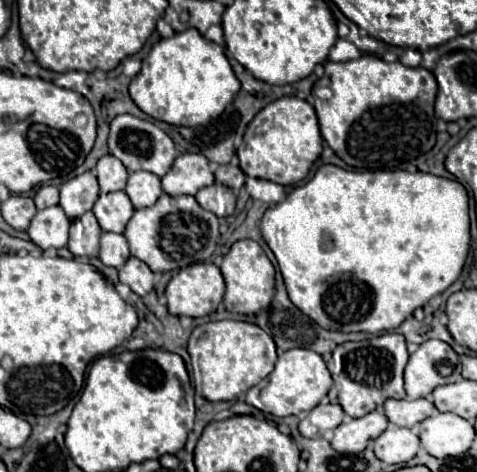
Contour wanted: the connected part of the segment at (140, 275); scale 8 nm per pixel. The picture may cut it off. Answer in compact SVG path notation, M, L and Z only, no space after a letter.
M129 257L129 261L119 269L119 281L129 285L137 295L143 297L153 289L155 275L143 261L139 261L137 257Z

